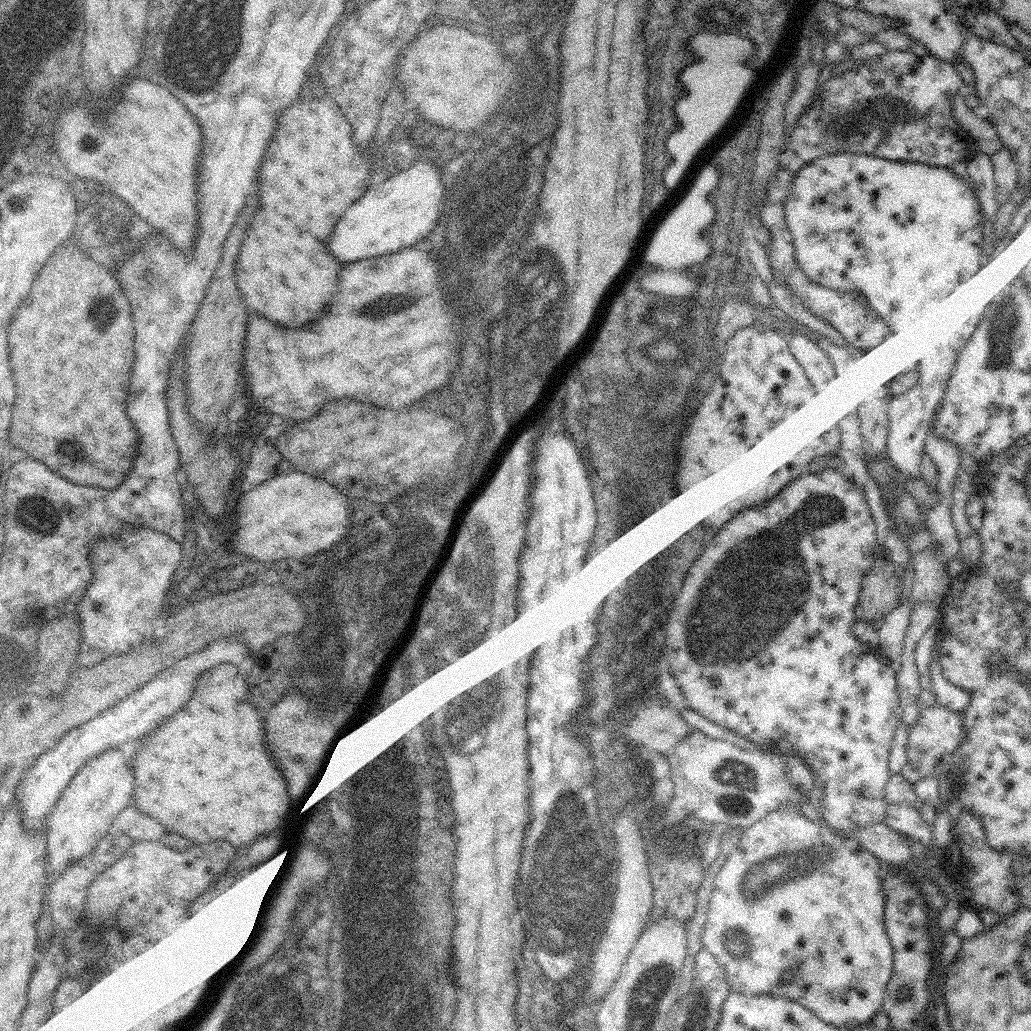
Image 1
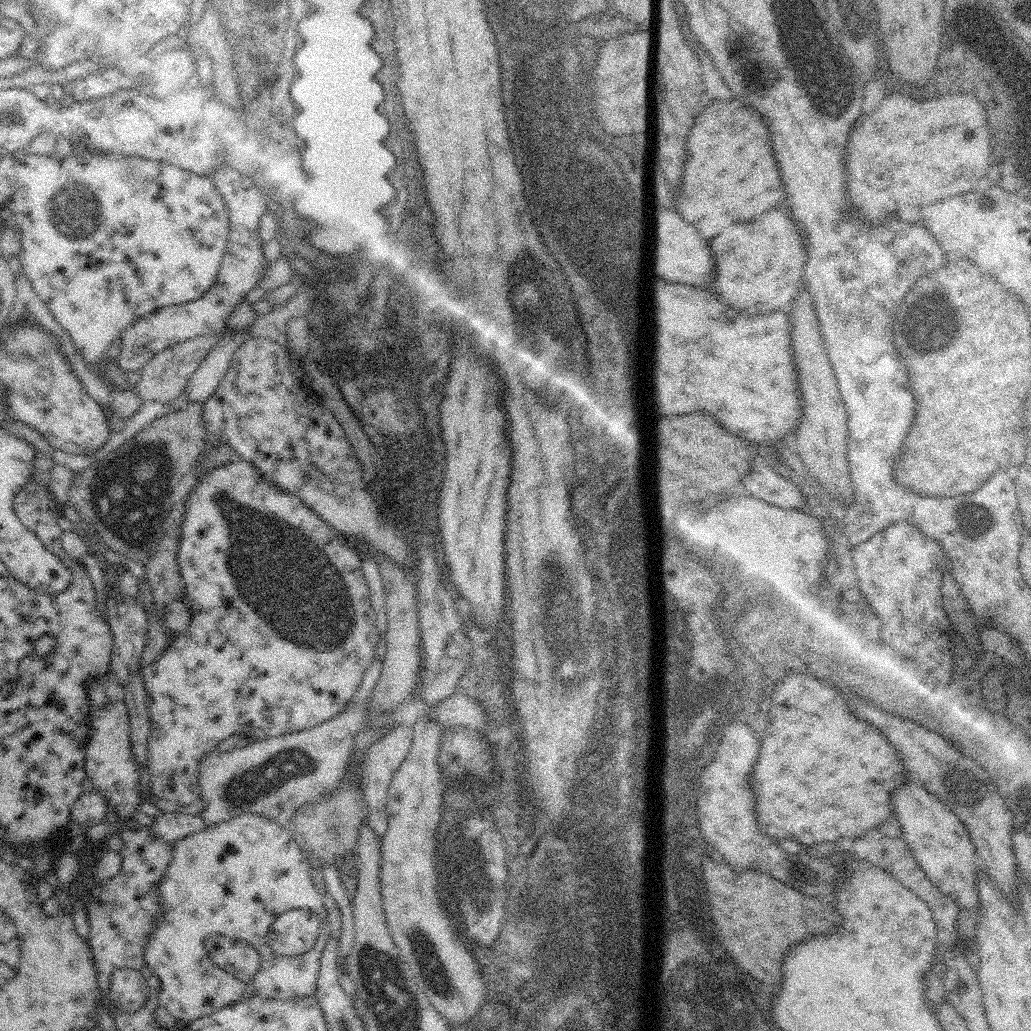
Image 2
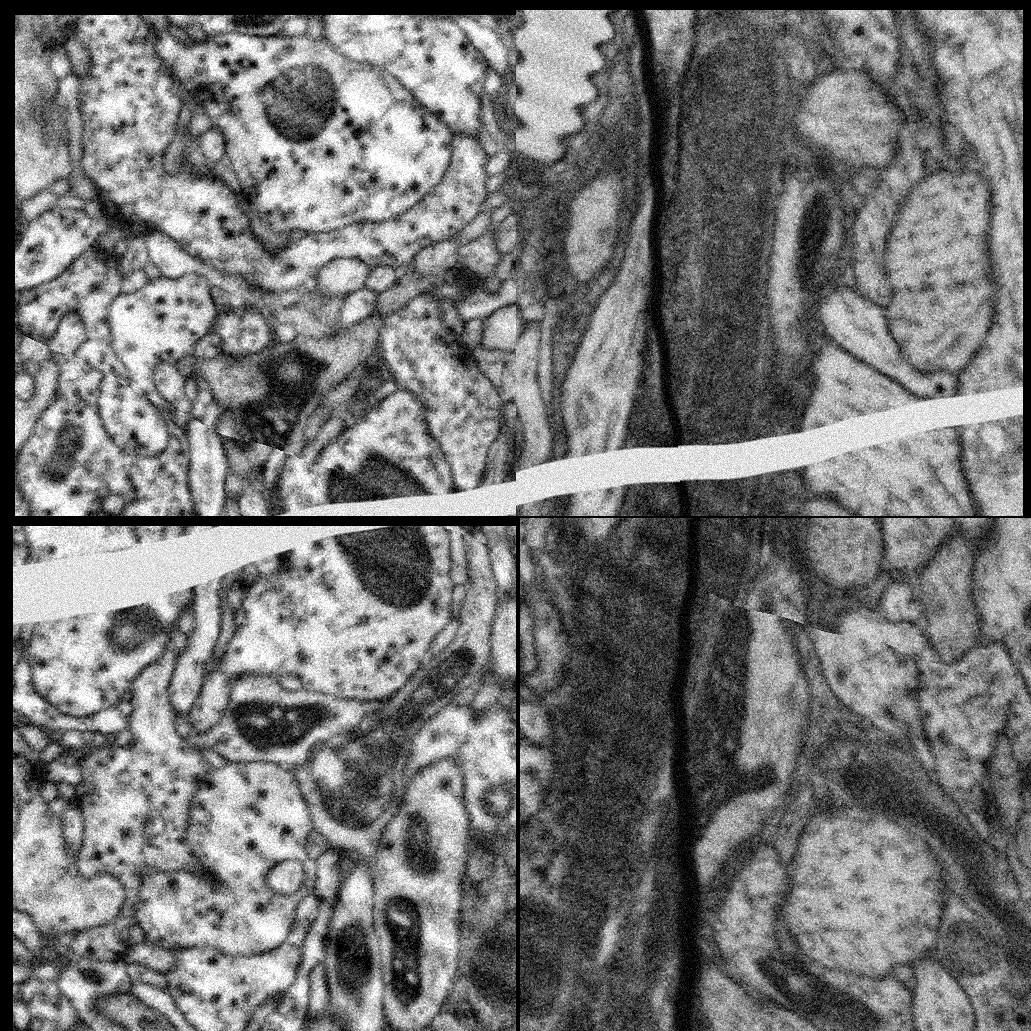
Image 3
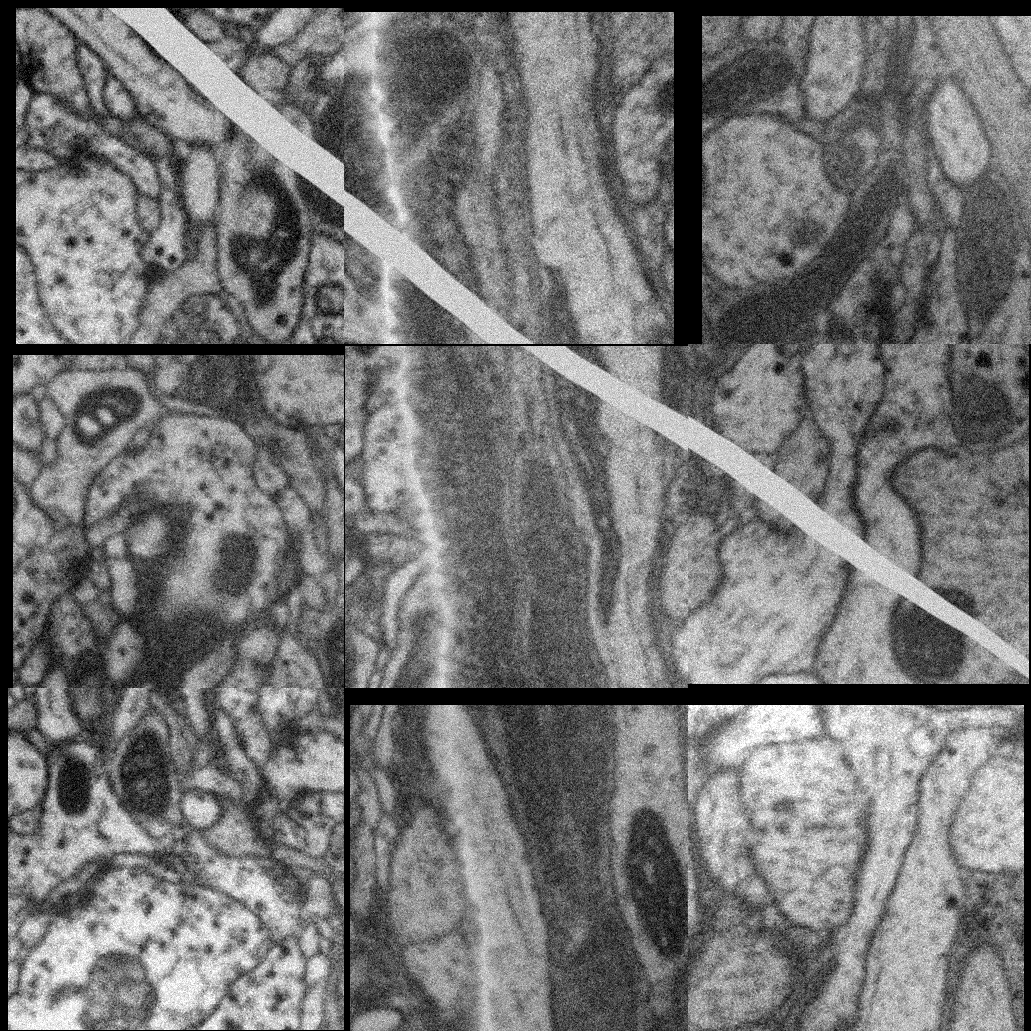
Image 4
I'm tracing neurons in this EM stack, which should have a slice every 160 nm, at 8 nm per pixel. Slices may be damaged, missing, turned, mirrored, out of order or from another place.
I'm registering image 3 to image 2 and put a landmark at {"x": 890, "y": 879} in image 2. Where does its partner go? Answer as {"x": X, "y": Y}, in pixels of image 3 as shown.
{"x": 875, "y": 1009}

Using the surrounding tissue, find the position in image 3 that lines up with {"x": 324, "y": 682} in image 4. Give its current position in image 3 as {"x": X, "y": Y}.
{"x": 505, "y": 429}

